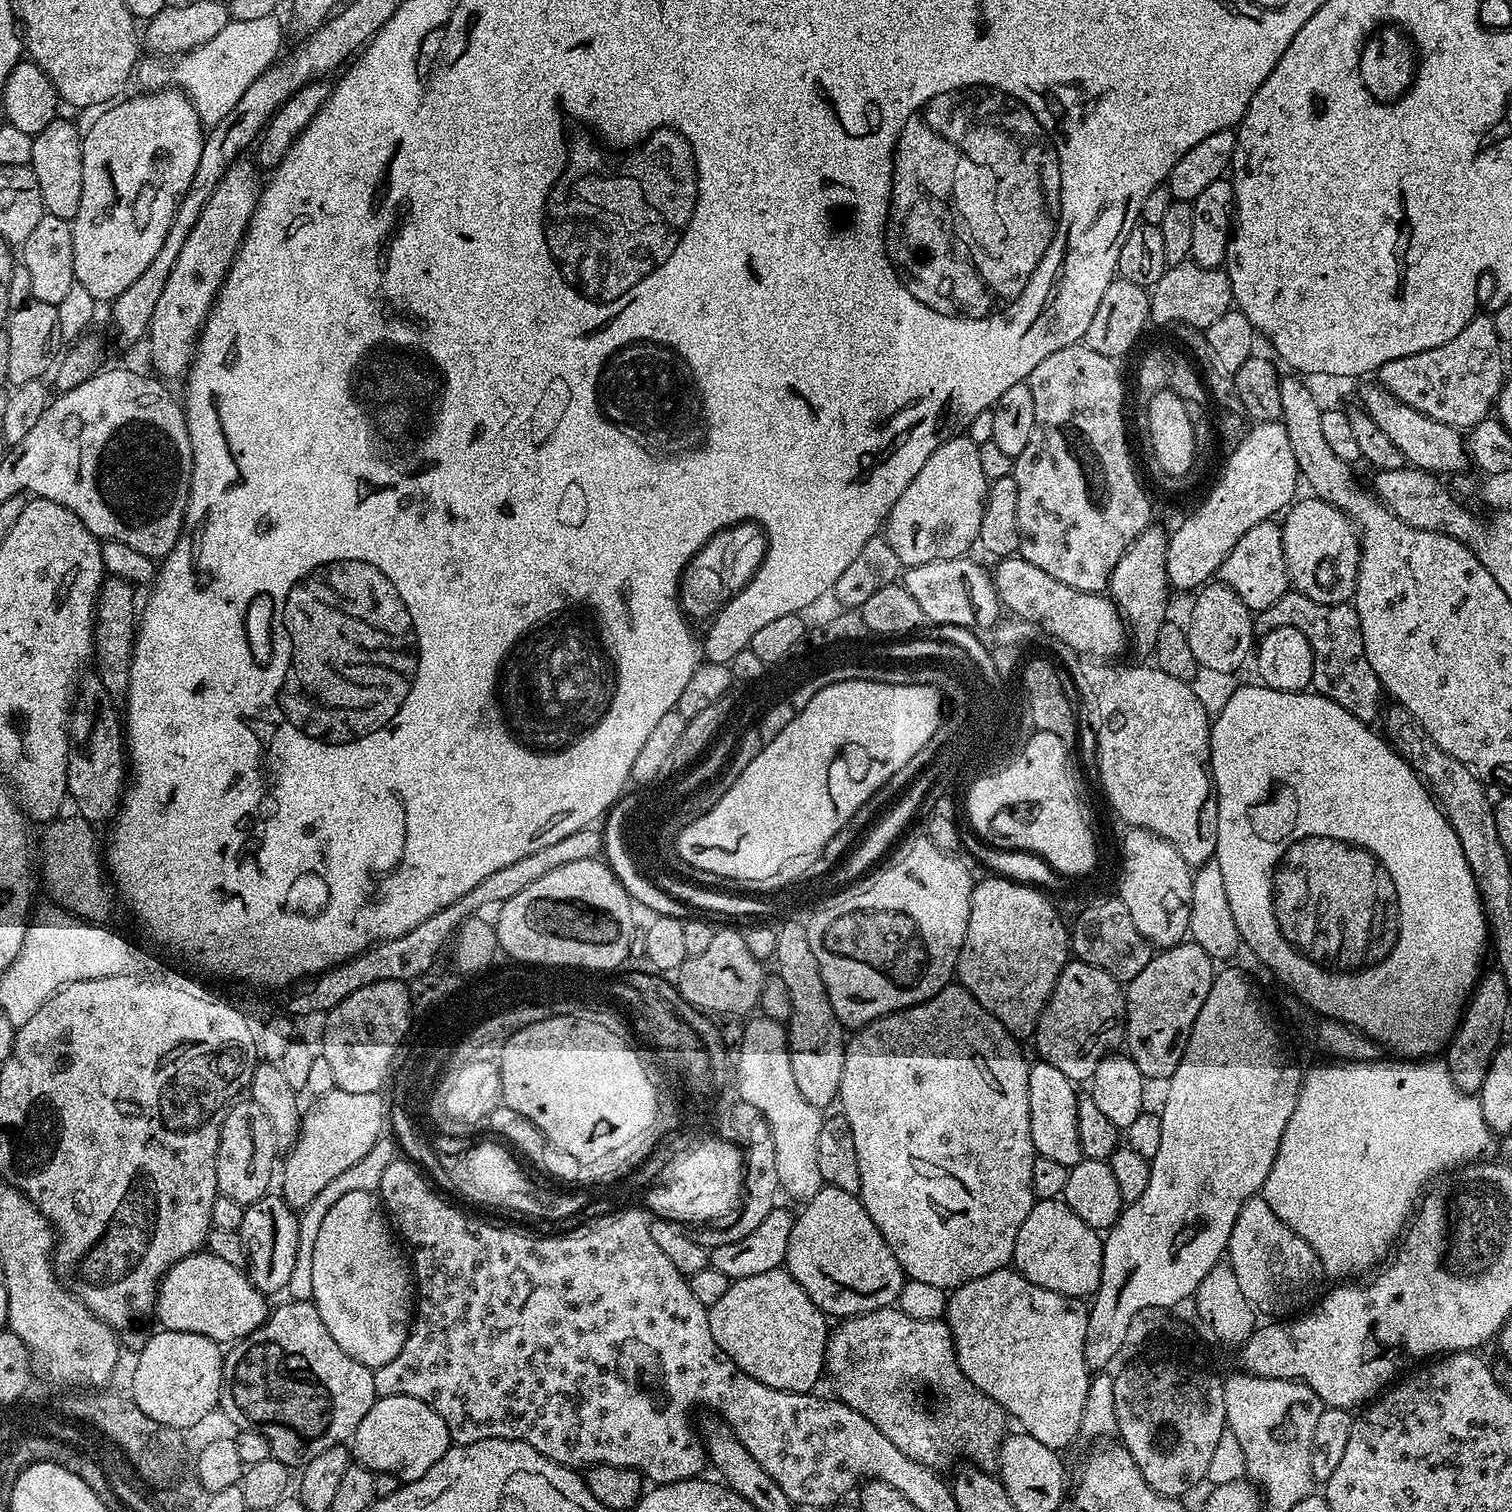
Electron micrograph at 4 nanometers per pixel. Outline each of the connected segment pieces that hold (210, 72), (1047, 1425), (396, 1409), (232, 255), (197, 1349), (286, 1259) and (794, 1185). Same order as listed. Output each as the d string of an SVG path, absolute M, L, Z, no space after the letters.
M273 14L247 22L229 19L226 30L210 38L206 46L198 46L183 56L177 56L171 63L160 58L141 59L134 73L135 79L140 79L141 89L144 90L176 85L190 98L201 124L211 126L222 122L222 118L226 118L226 114L230 114L230 110L234 110L234 105L242 99L242 94L250 90L250 82L277 63L280 47L284 44L284 28L278 17Z
M1011 1267L994 1270L994 1274L986 1274L982 1278L974 1278L966 1282L961 1288L955 1289L948 1298L948 1310L946 1313L946 1323L956 1351L956 1361L962 1370L965 1380L974 1382L982 1394L994 1398L998 1406L1002 1406L1013 1421L1020 1420L1019 1427L1028 1435L1038 1438L1042 1446L1050 1446L1057 1450L1064 1450L1064 1447L1071 1442L1075 1436L1081 1435L1082 1410L1086 1410L1086 1394L1088 1393L1088 1381L1090 1373L1086 1366L1084 1357L1084 1347L1086 1346L1086 1322L1088 1321L1088 1308L1083 1299L1075 1296L1063 1296L1057 1292L1046 1290L1034 1282L1030 1282L1018 1270Z
M382 1396L370 1406L366 1418L358 1422L358 1430L350 1441L350 1451L355 1463L366 1466L371 1472L394 1474L401 1482L407 1482L422 1478L422 1474L446 1454L451 1444L446 1422L442 1422L426 1402L409 1396Z
M241 158L228 167L218 190L214 190L210 202L202 206L198 223L194 230L190 230L190 238L186 238L174 270L170 270L170 279L162 290L162 298L158 298L158 306L154 306L152 323L146 333L156 368L161 372L157 373L165 381L179 381L192 364L200 331L212 312L230 266L236 260L236 251L244 241L248 223L260 201L262 176L260 180L259 174L257 165L248 158Z
M156 1330L136 1356L130 1397L155 1422L189 1430L217 1411L223 1373L224 1352L215 1340L202 1334Z
M279 1194L264 1196L245 1207L239 1233L248 1256L246 1271L249 1280L262 1293L283 1293L294 1270L294 1258L298 1258L297 1209L291 1208Z
M756 1014L751 1017L752 1021L744 1028L744 1033L740 1036L740 1061L736 1064L736 1088L739 1099L750 1102L750 1106L758 1106L758 1110L762 1110L762 1114L766 1118L766 1122L770 1126L770 1134L774 1134L774 1159L778 1165L778 1182L780 1183L783 1195L793 1196L799 1202L806 1202L810 1198L814 1198L814 1194L818 1194L818 1190L825 1187L822 1174L818 1170L818 1130L822 1130L822 1122L824 1116L821 1109L810 1106L810 1102L806 1102L806 1098L802 1098L802 1094L798 1094L798 1085L794 1082L794 1074L790 1074L790 1049L788 1046L788 1033L785 1025L779 1020L772 1020L769 1016Z

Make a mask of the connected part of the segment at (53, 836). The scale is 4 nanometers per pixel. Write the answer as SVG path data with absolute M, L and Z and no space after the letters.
M79 814L72 815L72 818L66 816L51 821L44 829L42 838L42 850L38 852L38 858L42 860L42 874L40 880L49 894L48 898L51 903L57 907L64 908L72 915L87 920L89 923L105 925L108 920L108 911L112 908L112 896L114 892L111 887L104 888L104 880L106 884L106 872L102 859L102 850L98 848L98 840L95 832L92 830L93 825L84 820Z

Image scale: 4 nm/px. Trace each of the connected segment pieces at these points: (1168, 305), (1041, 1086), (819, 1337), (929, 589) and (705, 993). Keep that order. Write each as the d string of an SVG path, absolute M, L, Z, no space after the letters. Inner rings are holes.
M1191 262L1173 264L1164 269L1150 288L1148 315L1151 323L1180 324L1189 328L1209 328L1233 307L1232 287L1223 267L1203 268Z
M1037 1059L1028 1065L1028 1093L1030 1094L1030 1138L1037 1156L1062 1162L1072 1168L1084 1159L1078 1142L1078 1091L1077 1085L1062 1070Z
M783 1267L766 1270L766 1274L754 1274L754 1278L731 1281L722 1299L708 1309L708 1321L714 1342L718 1342L718 1346L722 1346L722 1350L726 1350L726 1354L730 1354L734 1363L746 1374L750 1374L750 1378L766 1386L774 1386L774 1390L806 1393L815 1389L812 1387L819 1382L820 1376L822 1380L829 1321L820 1308L810 1302L806 1290L802 1290L802 1286L798 1286L798 1282L794 1282L792 1275Z
M967 555L955 556L953 560L926 562L922 566L908 568L902 583L910 590L914 602L922 610L925 621L933 624L953 624L973 630L991 629L1001 619L1002 605L996 592L996 581L980 564L968 560Z
M720 928L710 938L710 947L704 953L690 956L674 976L680 996L695 1008L709 1014L716 1012L748 1012L760 1003L762 986L766 979L765 965L746 950L744 932L732 928ZM751 1008L753 1008L751 1010Z

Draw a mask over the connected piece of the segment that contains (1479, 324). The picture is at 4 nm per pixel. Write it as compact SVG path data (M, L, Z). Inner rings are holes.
M1477 314L1450 342L1383 364L1378 383L1394 398L1451 428L1467 430L1489 419L1504 387L1504 352L1491 315Z

